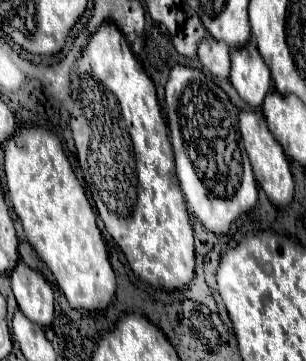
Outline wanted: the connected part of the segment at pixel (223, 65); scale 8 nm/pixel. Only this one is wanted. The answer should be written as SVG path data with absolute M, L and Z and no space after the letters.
M205 36L199 44L199 60L217 78L229 78L229 46Z

